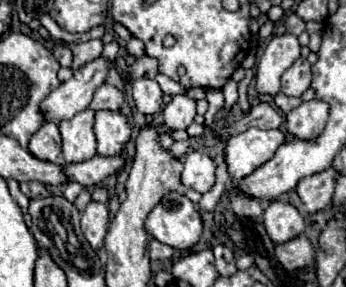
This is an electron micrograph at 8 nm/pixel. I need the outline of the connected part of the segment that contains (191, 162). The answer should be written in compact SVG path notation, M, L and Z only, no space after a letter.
M190 151L184 155L184 171L182 171L182 185L188 189L196 189L198 193L206 193L214 185L214 171L216 163L200 151Z

